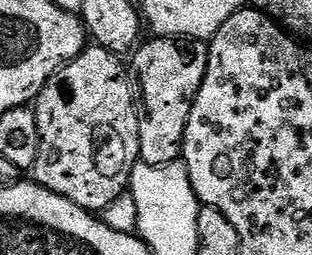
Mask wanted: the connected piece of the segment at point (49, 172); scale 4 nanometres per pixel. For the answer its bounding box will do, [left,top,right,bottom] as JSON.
[31,45,140,212]

